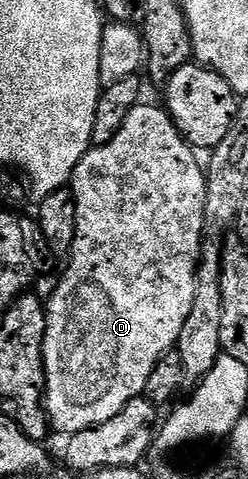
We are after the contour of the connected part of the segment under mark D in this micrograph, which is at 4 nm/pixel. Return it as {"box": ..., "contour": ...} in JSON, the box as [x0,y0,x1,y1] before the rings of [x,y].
{"box":[43,101,206,436],"contour":[[[148,101],[138,103],[135,109],[131,109],[131,113],[127,113],[127,121],[123,121],[123,129],[119,129],[119,133],[115,133],[115,137],[111,137],[111,141],[107,141],[107,145],[94,145],[89,148],[89,152],[83,157],[83,161],[79,161],[79,165],[73,174],[71,190],[75,197],[75,241],[71,245],[67,256],[69,264],[65,267],[65,276],[62,279],[56,280],[57,288],[55,293],[47,301],[45,312],[47,313],[47,333],[45,334],[45,344],[43,345],[43,357],[45,358],[45,414],[49,417],[52,430],[65,431],[66,436],[75,434],[77,431],[82,431],[88,427],[99,425],[103,421],[111,421],[111,417],[115,417],[115,413],[119,413],[119,409],[123,409],[123,405],[127,405],[127,401],[139,399],[144,396],[145,386],[147,385],[147,377],[151,377],[151,369],[155,369],[155,365],[159,361],[161,355],[165,355],[177,346],[177,338],[183,329],[183,321],[187,321],[187,313],[191,313],[191,305],[195,301],[195,289],[197,288],[197,263],[201,259],[201,238],[203,237],[203,213],[206,211],[206,181],[205,173],[202,164],[196,157],[196,150],[189,146],[185,138],[181,136],[177,126],[173,123],[173,118],[170,117],[164,106],[157,105],[152,107]]]}

